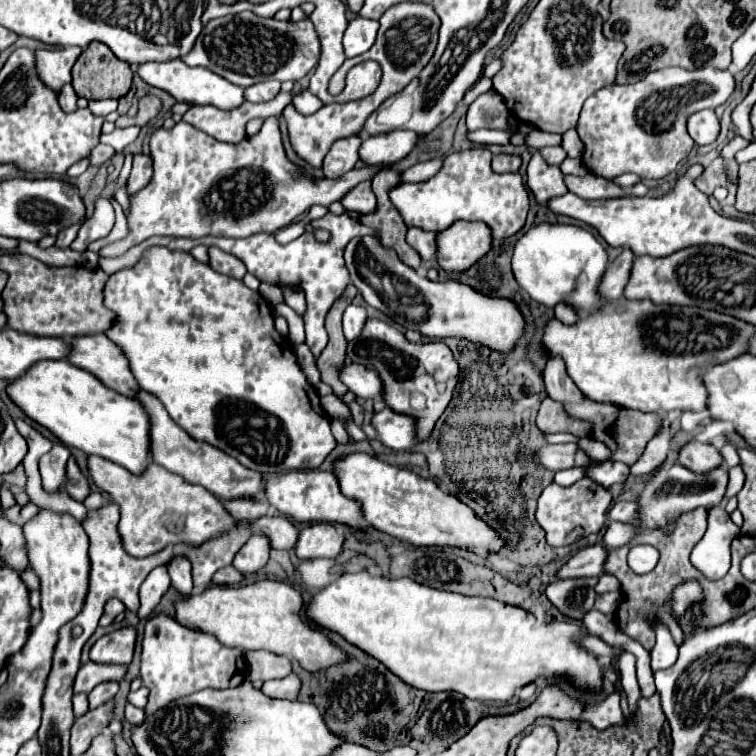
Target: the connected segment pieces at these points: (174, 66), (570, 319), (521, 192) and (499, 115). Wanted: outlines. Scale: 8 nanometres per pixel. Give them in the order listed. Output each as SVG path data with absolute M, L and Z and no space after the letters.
M169 60L169 62L147 62L147 64L141 64L137 68L137 74L151 86L155 88L161 88L165 92L169 92L177 102L185 102L185 104L199 104L199 106L205 106L205 104L211 104L211 106L217 106L221 110L233 110L237 106L241 106L241 102L245 100L243 98L243 88L241 86L233 86L231 82L227 82L225 78L205 70L205 68L191 68L187 66L183 60Z
M559 304L559 306L555 308L555 316L557 316L557 320L561 320L563 324L575 324L575 320L577 320L577 314L573 312L573 308L569 308L569 306L565 306L565 304Z
M473 148L465 152L449 154L443 160L443 168L427 182L403 182L389 190L389 200L401 214L405 226L417 226L439 234L453 226L453 222L485 222L493 230L495 240L513 236L525 226L529 196L521 182L521 174L495 174L491 170L489 148Z
M485 92L481 94L467 112L467 128L473 132L477 128L495 128L505 130L509 134L517 134L519 126L509 124L509 110L499 94Z

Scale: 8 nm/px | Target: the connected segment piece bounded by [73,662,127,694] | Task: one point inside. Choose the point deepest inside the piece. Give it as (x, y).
(90, 674)

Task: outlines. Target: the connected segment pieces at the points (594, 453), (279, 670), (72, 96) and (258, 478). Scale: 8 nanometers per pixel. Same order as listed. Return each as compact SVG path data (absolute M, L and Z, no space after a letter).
M581 438L578 442L579 448L581 448L590 458L603 461L608 460L611 456L610 449L603 443L593 441L590 438Z
M263 650L257 652L243 652L247 662L247 672L251 680L273 680L273 678L285 678L293 672L291 660L277 654L263 654Z
M71 84L63 86L63 90L59 94L59 106L65 112L75 112L77 110L77 94L75 94L75 90L73 90Z
M141 390L137 398L145 404L147 412L151 414L151 448L153 448L153 462L167 468L169 472L185 478L189 484L199 484L207 488L211 494L215 494L221 500L237 500L237 498L261 498L265 492L263 486L263 476L257 474L255 470L245 468L239 464L233 456L221 452L219 448L207 444L207 442L197 442L193 440L185 430L181 430L165 412L163 404Z

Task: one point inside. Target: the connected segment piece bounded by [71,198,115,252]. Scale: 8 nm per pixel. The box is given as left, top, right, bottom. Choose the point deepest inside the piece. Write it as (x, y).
(99, 225)

